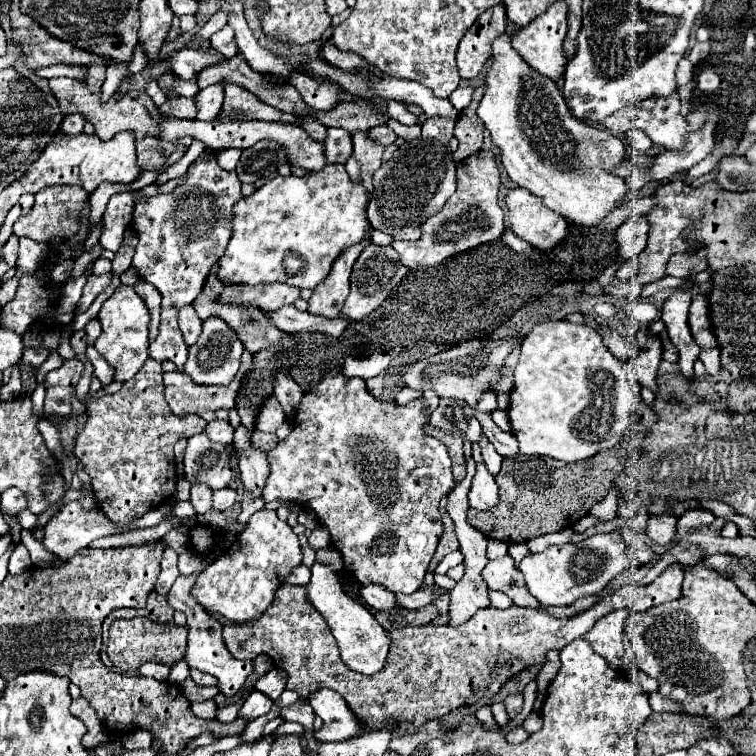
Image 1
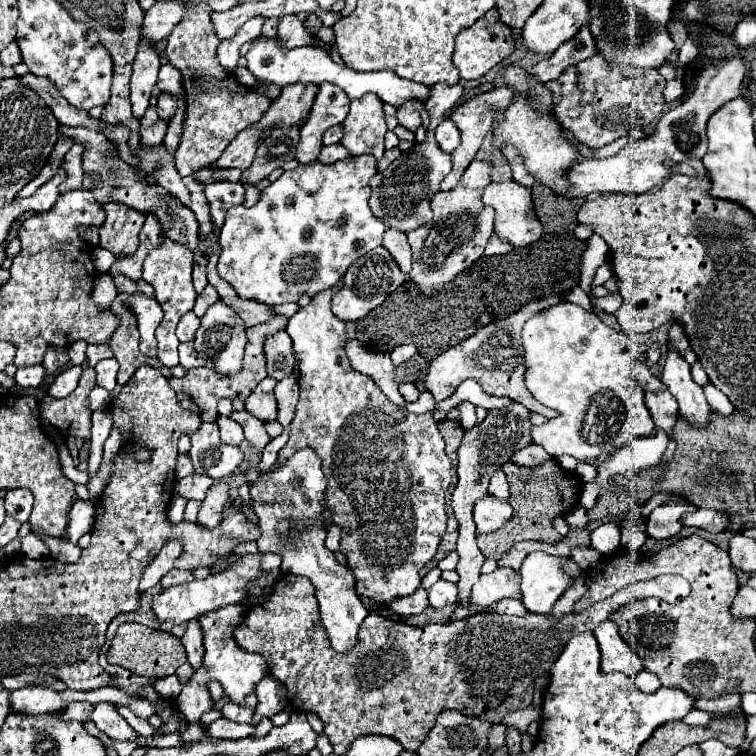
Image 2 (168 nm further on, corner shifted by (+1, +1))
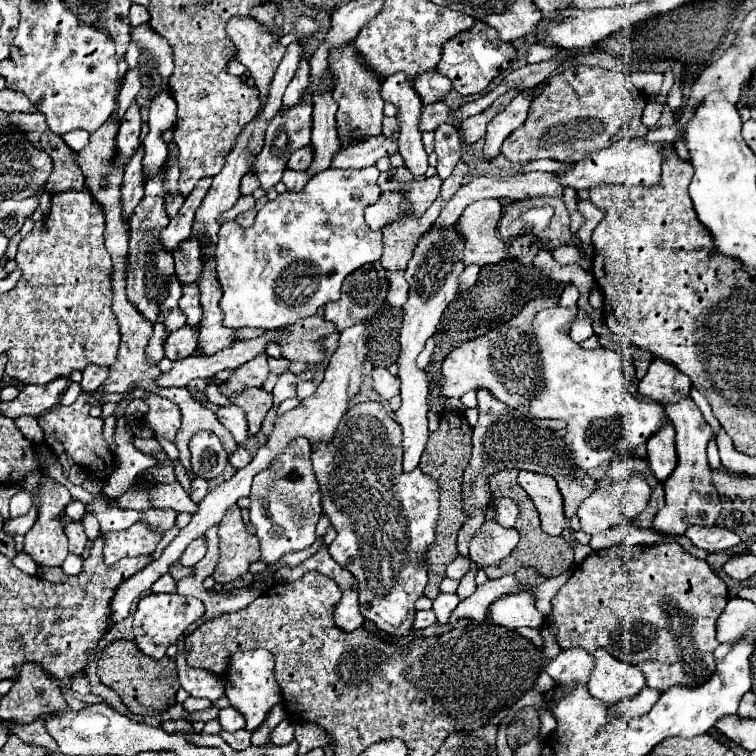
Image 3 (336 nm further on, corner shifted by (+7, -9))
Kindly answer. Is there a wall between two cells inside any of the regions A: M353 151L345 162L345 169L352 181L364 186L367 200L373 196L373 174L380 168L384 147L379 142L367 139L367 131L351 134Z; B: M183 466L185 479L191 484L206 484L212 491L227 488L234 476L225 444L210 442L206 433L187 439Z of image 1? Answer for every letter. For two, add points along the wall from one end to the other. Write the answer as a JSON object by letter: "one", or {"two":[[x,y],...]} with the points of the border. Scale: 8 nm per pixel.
{"A":"one","B":"one"}

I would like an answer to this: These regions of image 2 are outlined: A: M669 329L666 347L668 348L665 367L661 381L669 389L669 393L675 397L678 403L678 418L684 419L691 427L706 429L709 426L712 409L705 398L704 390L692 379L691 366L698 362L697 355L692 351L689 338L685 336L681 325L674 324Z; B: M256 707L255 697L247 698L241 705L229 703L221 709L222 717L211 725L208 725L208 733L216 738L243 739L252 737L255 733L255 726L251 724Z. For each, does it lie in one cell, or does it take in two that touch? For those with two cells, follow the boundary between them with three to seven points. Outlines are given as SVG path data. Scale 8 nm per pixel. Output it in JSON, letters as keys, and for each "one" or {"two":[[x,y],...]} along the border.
{"A":{"two":[[668,348],[675,349],[690,366]]},"B":{"two":[[222,717],[225,716],[234,722],[250,724]]}}

